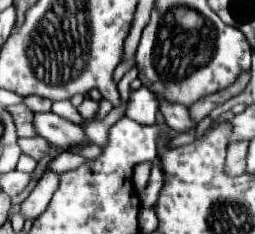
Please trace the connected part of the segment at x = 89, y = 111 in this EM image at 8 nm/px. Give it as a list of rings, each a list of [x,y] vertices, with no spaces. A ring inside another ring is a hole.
[[[85,99],[77,111],[81,113],[81,117],[83,117],[83,119],[93,121],[93,119],[95,119],[95,115],[97,115],[97,111],[99,111],[99,103],[97,103],[97,101],[91,101],[91,99]]]

